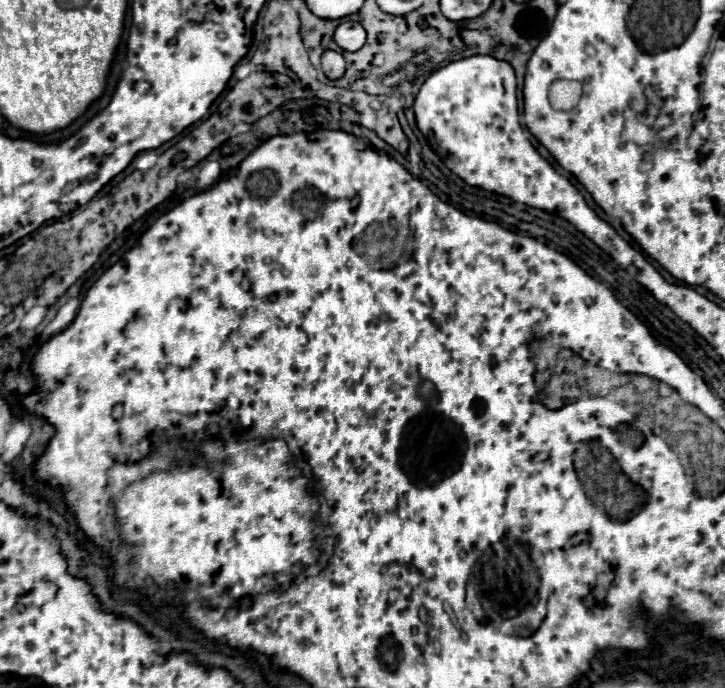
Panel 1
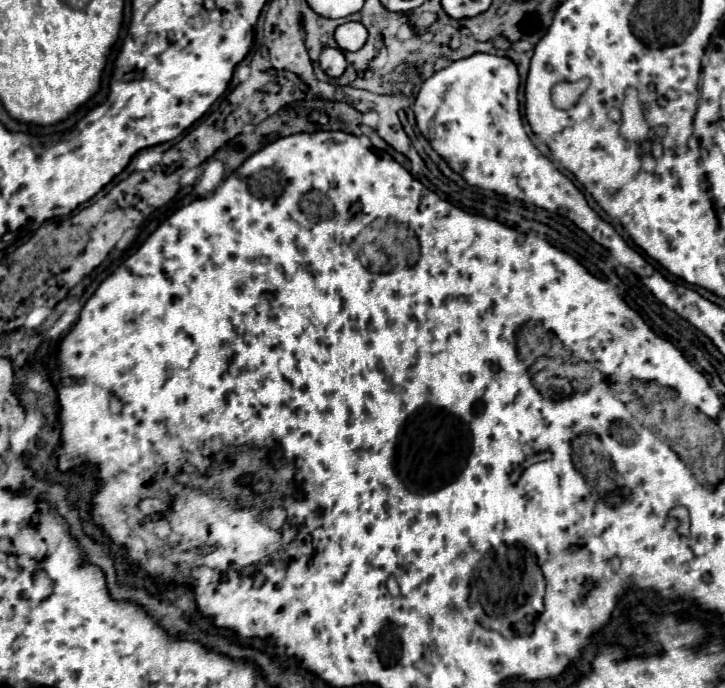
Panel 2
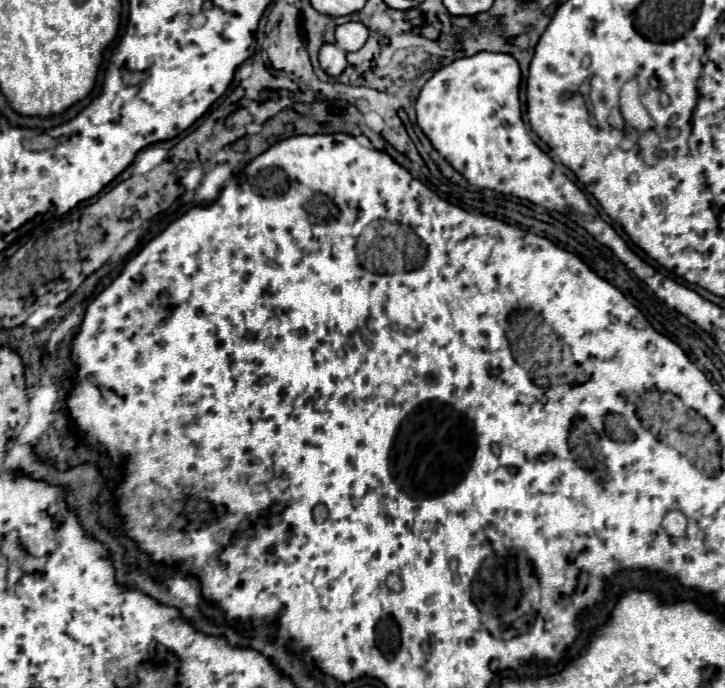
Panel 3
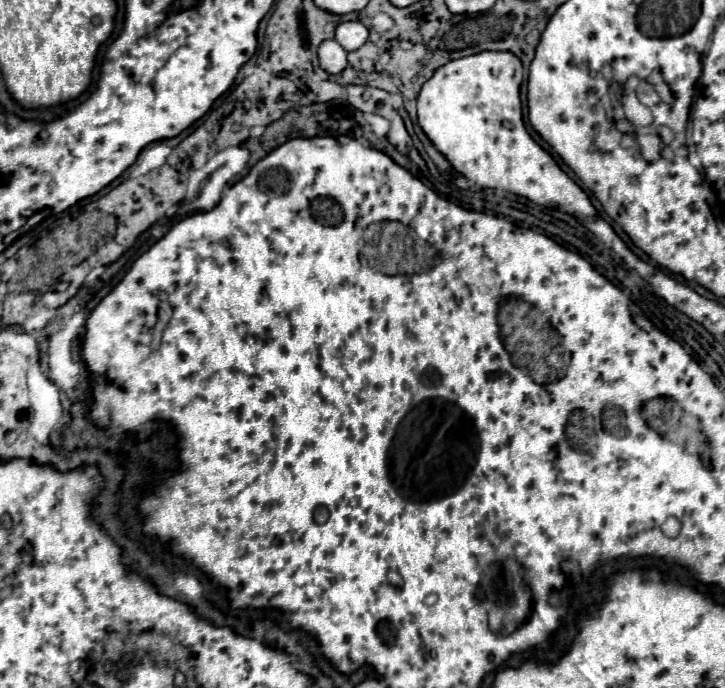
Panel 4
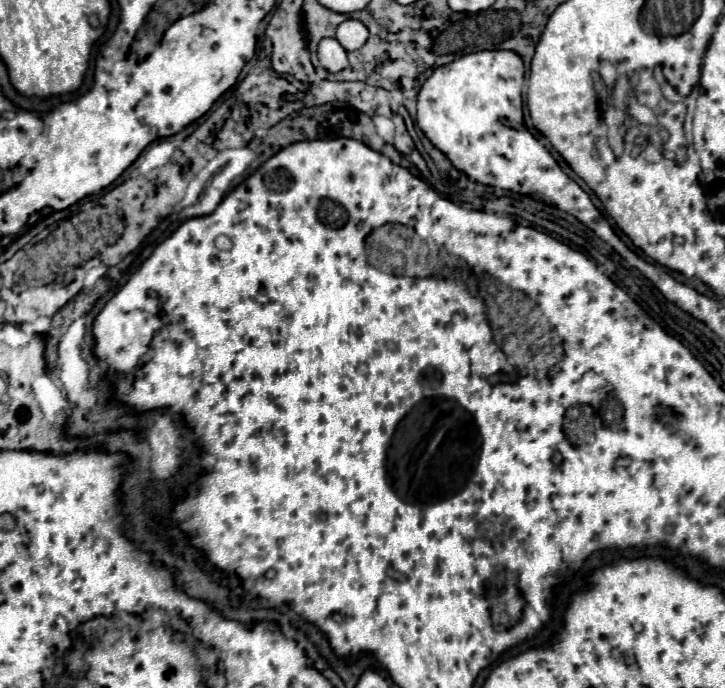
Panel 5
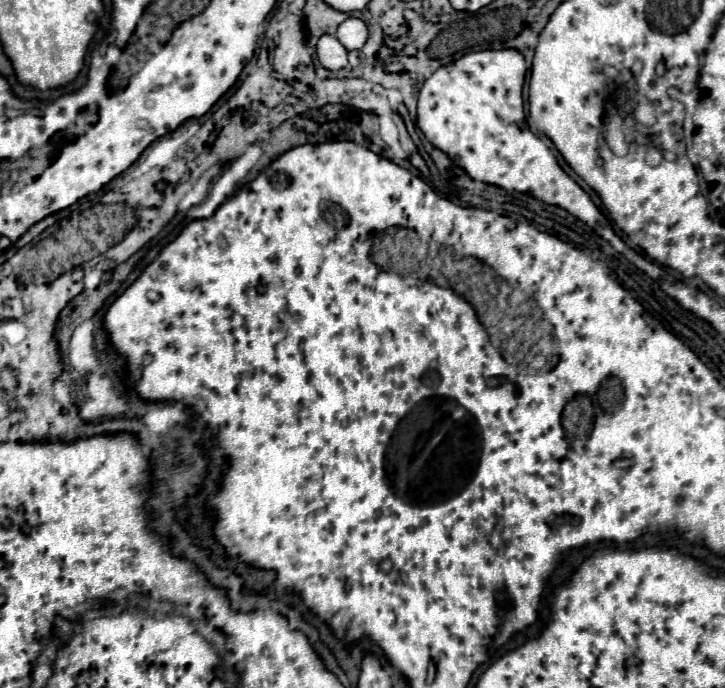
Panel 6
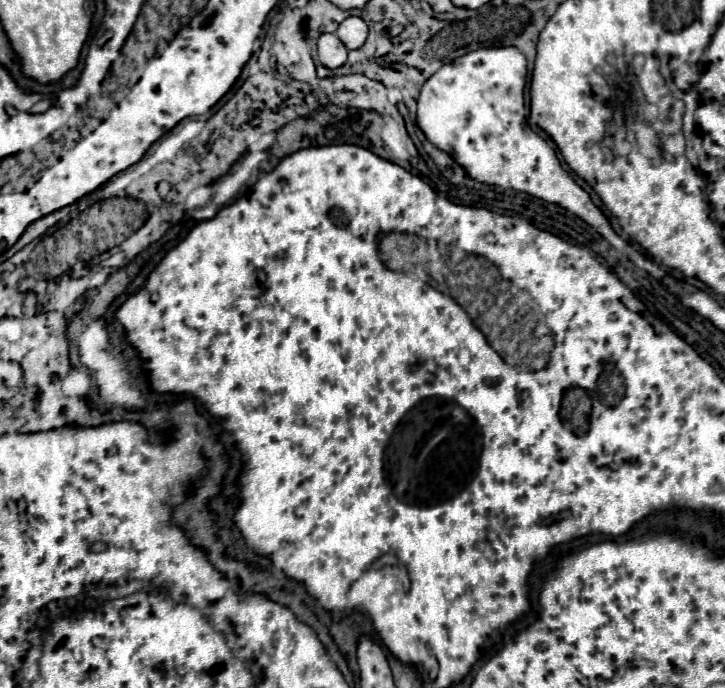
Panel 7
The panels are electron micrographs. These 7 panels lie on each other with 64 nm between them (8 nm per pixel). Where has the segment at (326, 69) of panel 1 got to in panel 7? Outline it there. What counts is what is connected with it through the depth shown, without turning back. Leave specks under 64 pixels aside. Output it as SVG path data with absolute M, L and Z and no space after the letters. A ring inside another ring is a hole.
M324 34L318 40L318 60L326 66L326 68L340 68L346 62L348 50L346 46L338 40L336 34Z

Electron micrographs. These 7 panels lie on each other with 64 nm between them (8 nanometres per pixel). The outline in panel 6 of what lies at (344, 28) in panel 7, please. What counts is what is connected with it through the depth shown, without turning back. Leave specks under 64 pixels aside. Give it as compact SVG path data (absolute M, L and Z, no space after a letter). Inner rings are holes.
M348 18L344 24L340 24L336 38L342 42L346 50L360 50L368 40L368 28L358 18Z

